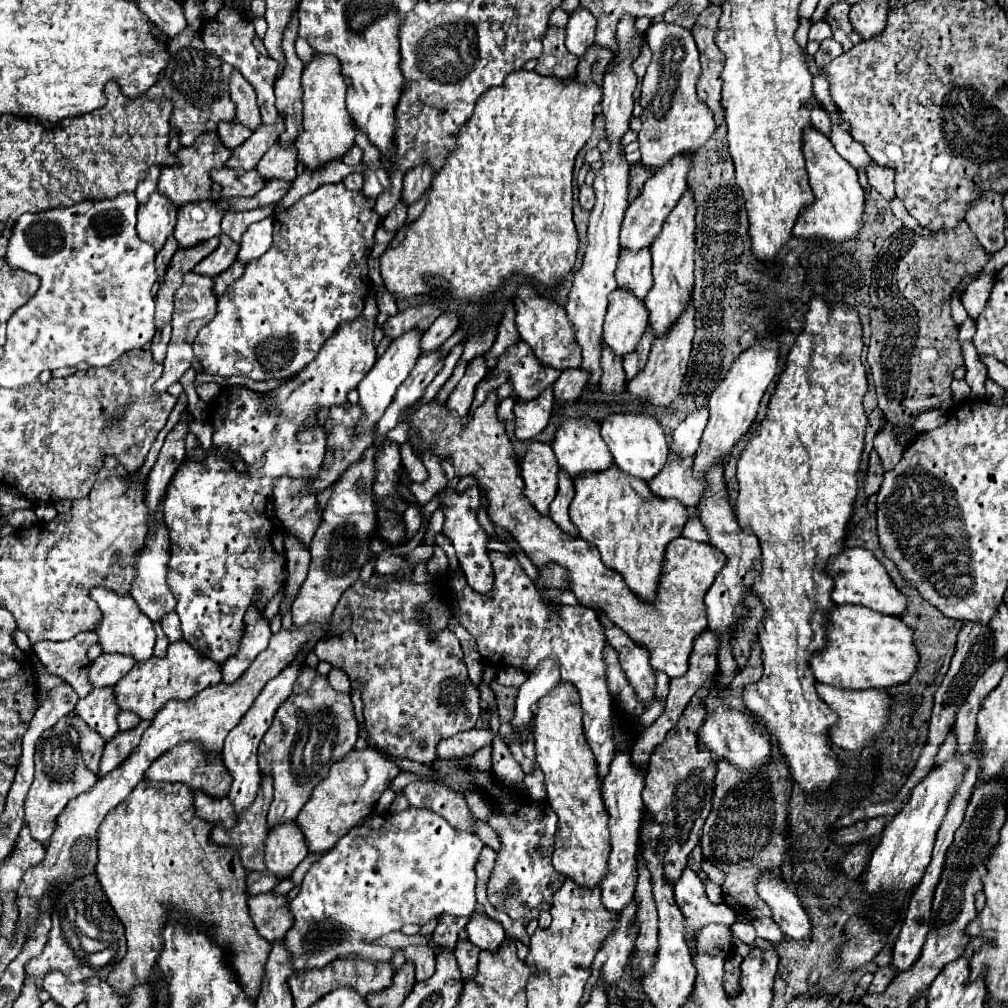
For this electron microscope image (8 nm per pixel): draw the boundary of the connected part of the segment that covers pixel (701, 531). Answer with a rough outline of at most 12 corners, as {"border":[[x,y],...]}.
{"border":[[695,516],[687,520],[681,536],[697,542],[709,538]]}

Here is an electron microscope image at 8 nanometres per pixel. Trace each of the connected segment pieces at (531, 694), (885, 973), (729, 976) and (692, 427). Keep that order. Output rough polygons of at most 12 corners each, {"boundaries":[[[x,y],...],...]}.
{"boundaries":[[[545,658],[519,688],[511,724],[533,722],[537,700],[559,682],[557,662]],[[879,968],[867,992],[883,992],[897,972]],[[739,954],[725,960],[725,992],[739,994]],[[695,408],[673,432],[671,452],[693,456],[709,408]]]}

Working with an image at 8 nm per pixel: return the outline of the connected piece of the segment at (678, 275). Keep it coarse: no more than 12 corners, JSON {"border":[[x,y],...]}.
{"border":[[687,190],[651,244],[645,296],[667,332],[693,288],[695,202]]}

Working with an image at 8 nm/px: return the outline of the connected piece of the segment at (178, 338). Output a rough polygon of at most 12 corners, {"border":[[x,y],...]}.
{"border":[[187,272],[175,292],[157,394],[193,362],[191,344],[215,316],[213,280]]}

